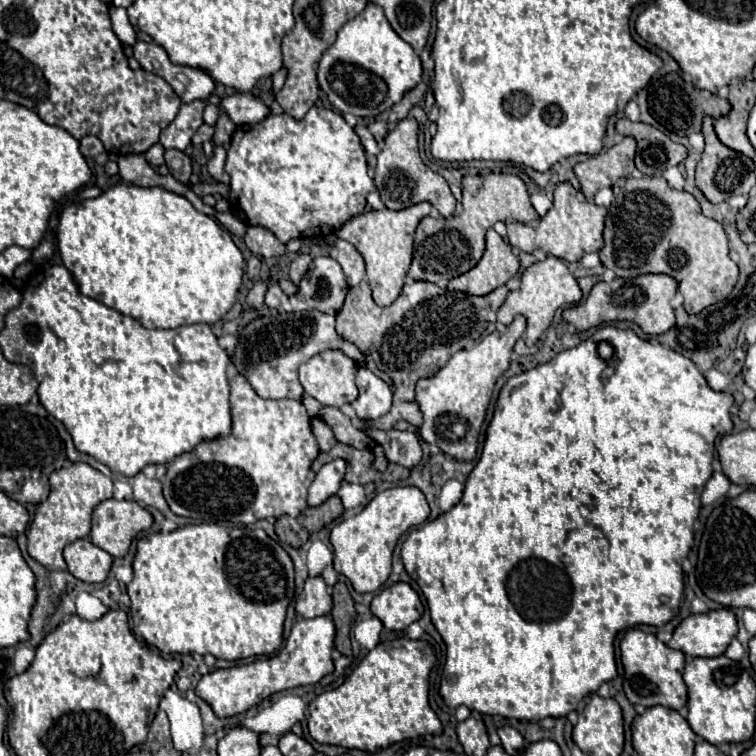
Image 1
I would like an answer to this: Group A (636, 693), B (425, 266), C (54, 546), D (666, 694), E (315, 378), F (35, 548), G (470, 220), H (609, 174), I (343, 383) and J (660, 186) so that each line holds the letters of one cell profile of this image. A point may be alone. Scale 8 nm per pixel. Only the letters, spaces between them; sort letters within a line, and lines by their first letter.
A D
B G
C F
E I
H
J

